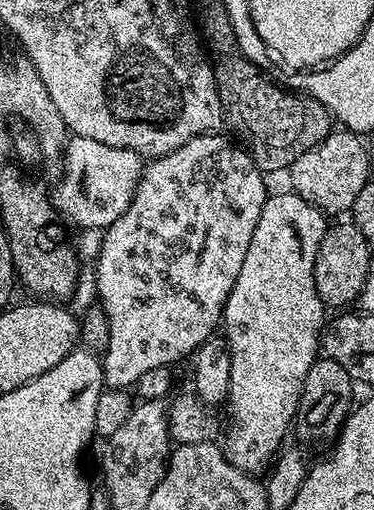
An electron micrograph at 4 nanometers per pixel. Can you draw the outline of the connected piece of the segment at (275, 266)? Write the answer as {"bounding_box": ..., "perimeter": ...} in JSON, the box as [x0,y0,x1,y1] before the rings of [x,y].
{"bounding_box":[223,192,327,475],"perimeter":[[[286,192],[286,194],[270,193],[263,204],[263,212],[259,212],[259,224],[255,224],[255,232],[251,236],[251,244],[247,248],[247,257],[243,259],[243,268],[239,268],[235,288],[231,288],[231,296],[223,311],[223,337],[231,352],[231,388],[229,389],[227,407],[229,406],[229,414],[233,418],[233,427],[229,430],[229,439],[223,442],[223,449],[229,462],[247,474],[256,475],[257,470],[263,469],[262,471],[264,471],[274,461],[278,451],[282,449],[283,443],[286,441],[286,439],[284,440],[285,433],[288,430],[290,433],[297,417],[297,409],[301,403],[301,393],[303,392],[303,384],[307,380],[307,372],[311,372],[311,364],[317,361],[319,351],[323,346],[323,327],[327,322],[327,318],[325,319],[327,307],[315,288],[315,256],[319,252],[319,244],[323,240],[326,229],[326,215],[307,200],[300,198],[298,194],[292,192]]]}

